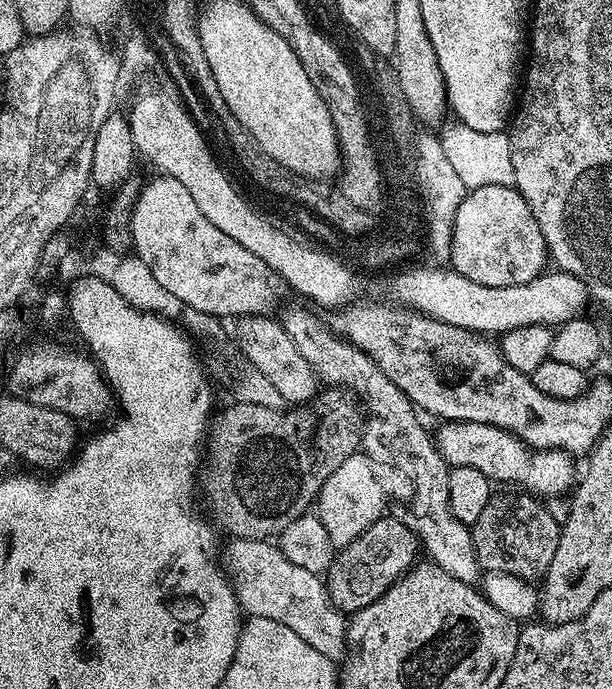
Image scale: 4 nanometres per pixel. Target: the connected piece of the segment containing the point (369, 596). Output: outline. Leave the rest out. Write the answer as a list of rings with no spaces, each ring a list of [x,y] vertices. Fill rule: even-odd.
[[[390,514],[381,516],[378,522],[374,522],[362,535],[354,538],[354,542],[350,542],[333,555],[332,564],[326,573],[326,583],[334,606],[345,614],[351,614],[370,606],[370,602],[374,602],[382,594],[386,594],[386,590],[390,590],[390,586],[394,586],[394,582],[398,582],[401,576],[406,575],[411,568],[416,567],[418,563],[416,555],[421,555],[421,552],[420,541],[401,520]]]

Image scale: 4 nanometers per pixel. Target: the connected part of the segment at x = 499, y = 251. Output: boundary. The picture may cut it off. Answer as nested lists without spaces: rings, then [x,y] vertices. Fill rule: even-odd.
[[[511,184],[478,186],[467,193],[453,222],[451,267],[482,286],[522,286],[549,267],[548,243],[524,195]]]

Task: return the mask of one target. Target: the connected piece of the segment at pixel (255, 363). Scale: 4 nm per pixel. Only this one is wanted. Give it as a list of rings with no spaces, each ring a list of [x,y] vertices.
[[[247,316],[243,317],[236,332],[234,340],[240,349],[243,359],[292,406],[302,406],[317,396],[320,382],[316,372],[306,362],[294,345],[293,339],[286,334],[283,325],[273,317]]]

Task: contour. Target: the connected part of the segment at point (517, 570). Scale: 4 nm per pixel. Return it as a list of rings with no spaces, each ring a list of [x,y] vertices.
[[[518,492],[518,494],[495,493],[491,495],[488,504],[478,516],[478,520],[471,525],[476,560],[479,561],[485,571],[510,573],[529,582],[543,577],[550,566],[550,562],[553,561],[555,551],[558,550],[561,523],[542,504],[545,503],[524,492]]]

